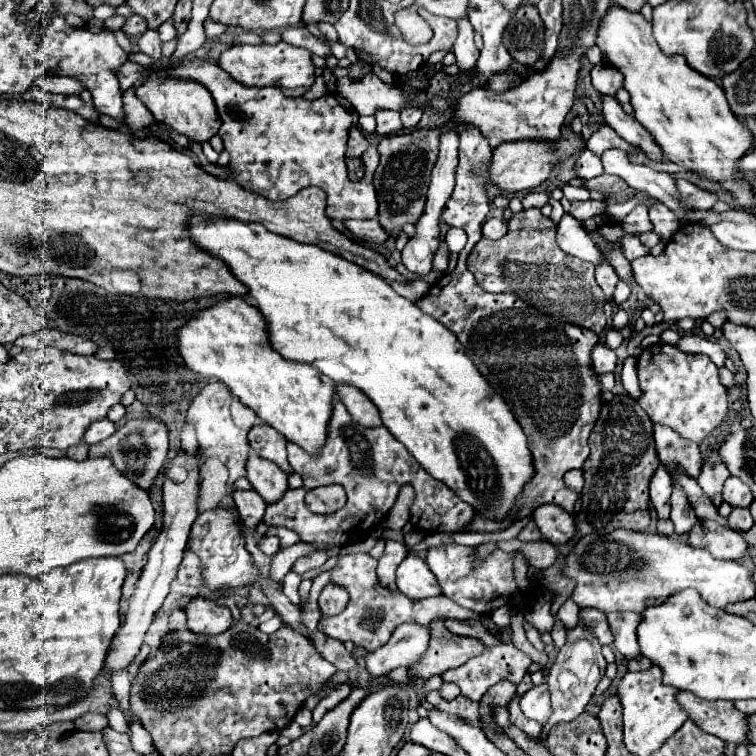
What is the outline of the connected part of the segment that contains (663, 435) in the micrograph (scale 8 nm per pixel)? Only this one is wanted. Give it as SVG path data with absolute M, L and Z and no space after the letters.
M654 425L654 443L658 459L664 467L676 465L676 471L686 473L692 479L698 479L704 465L698 443L680 437L676 431L664 425Z

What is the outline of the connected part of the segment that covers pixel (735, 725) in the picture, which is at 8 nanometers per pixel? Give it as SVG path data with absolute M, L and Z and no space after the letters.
M678 691L676 701L704 733L716 735L726 743L746 743L746 715L732 701L704 701L688 691Z

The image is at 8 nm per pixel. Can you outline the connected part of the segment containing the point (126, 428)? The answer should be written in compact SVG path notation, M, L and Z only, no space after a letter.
M128 419L108 441L90 445L88 457L90 459L96 459L96 457L112 459L116 469L120 469L134 485L138 485L144 491L150 491L150 487L154 485L166 461L166 453L168 453L168 431L158 419Z

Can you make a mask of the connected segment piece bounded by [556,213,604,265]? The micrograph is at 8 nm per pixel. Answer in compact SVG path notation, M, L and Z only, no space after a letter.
M564 213L556 231L558 231L558 245L564 253L580 257L582 261L590 261L592 265L604 263L602 253L596 249L596 245L592 243L588 233L584 231L582 223L576 221L572 215Z

